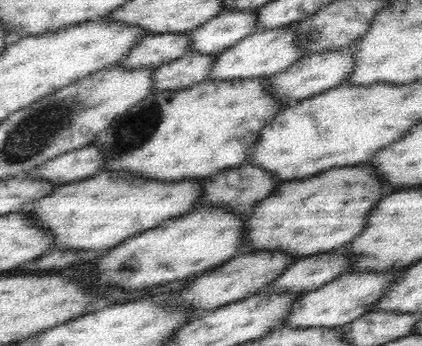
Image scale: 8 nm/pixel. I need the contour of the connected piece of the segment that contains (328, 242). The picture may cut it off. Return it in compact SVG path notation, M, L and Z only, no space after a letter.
M371 163L344 168L331 168L300 180L281 181L275 192L253 207L245 218L245 242L247 248L253 250L281 250L291 256L314 256L318 253L345 248L367 225L367 213L377 207L387 195L393 192L383 180L377 176L377 168Z

